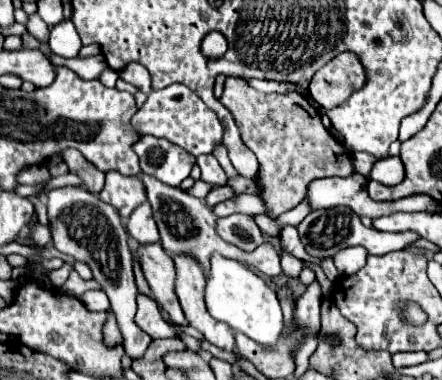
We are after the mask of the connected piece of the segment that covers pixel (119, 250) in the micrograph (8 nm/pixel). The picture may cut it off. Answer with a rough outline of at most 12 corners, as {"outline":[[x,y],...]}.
{"outline":[[82,187],[48,197],[54,247],[86,263],[126,355],[152,339],[134,321],[138,287],[116,209]]}

